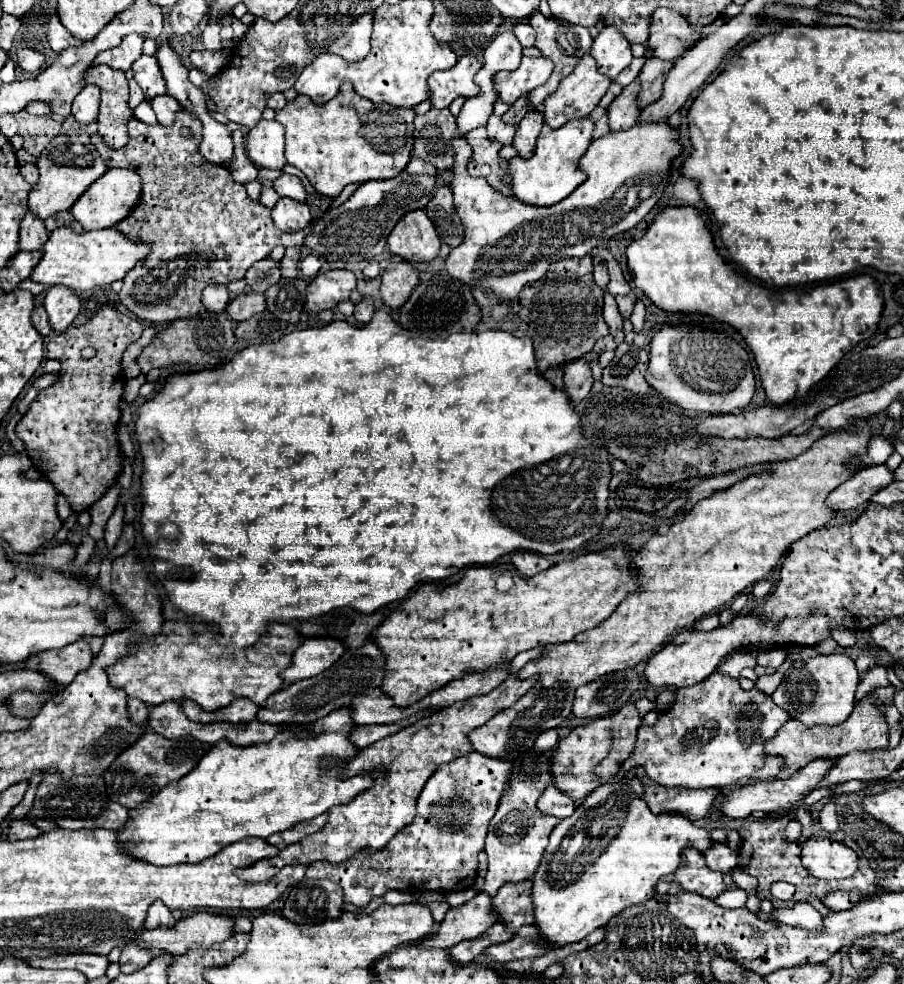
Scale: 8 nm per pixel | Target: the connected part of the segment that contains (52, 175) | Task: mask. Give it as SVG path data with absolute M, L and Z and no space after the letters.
M85 129L83 133L69 131L69 135L59 133L57 137L53 137L53 141L37 157L37 167L39 167L39 181L29 191L27 207L41 219L47 219L53 213L71 209L77 197L107 171L107 165L103 163L95 147L89 143L89 133Z

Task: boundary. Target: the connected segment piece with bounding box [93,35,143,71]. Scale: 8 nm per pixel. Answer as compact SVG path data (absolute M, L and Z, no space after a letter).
M129 35L121 41L121 45L107 49L107 51L101 51L93 59L93 65L109 65L111 69L127 71L127 69L131 69L131 63L143 53L141 45L143 45L141 35Z

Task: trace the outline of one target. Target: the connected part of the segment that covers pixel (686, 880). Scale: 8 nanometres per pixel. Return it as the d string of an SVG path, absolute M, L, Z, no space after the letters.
M685 849L681 855L679 869L671 875L661 877L655 891L669 895L693 891L707 899L715 899L719 893L725 891L725 883L723 873L711 871L697 849Z

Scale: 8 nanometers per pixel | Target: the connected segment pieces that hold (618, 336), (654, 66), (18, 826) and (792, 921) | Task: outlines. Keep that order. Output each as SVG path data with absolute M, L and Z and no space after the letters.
M605 291L605 297L603 297L603 299L605 299L605 305L603 305L603 319L605 319L607 327L609 327L609 333L613 335L615 343L619 345L619 343L623 343L623 339L625 339L625 335L623 335L623 331L621 331L623 317L619 315L617 303L615 303L615 299L613 299L613 295L611 295L609 291Z
M655 57L645 61L645 65L639 73L639 81L641 81L641 93L637 97L639 107L645 107L645 105L659 99L661 85L663 85L669 69L671 69L671 61L661 61L661 59L655 59Z
M13 821L9 829L11 839L33 839L39 835L39 829L29 821Z
M795 903L795 907L791 909L775 909L773 917L789 927L801 927L809 933L821 933L823 931L823 917L821 913L817 913L815 907L811 907L809 903Z

